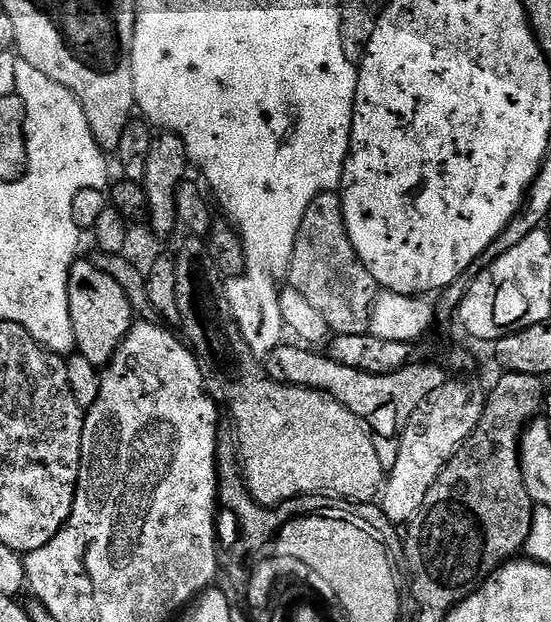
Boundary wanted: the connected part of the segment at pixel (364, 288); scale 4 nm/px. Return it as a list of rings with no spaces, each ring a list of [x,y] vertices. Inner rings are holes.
[[[340,193],[320,194],[307,208],[297,233],[295,248],[287,264],[288,285],[306,298],[327,320],[330,331],[340,334],[368,334],[371,312],[379,287],[375,276],[367,272],[363,260],[355,252],[345,227],[345,213]]]

